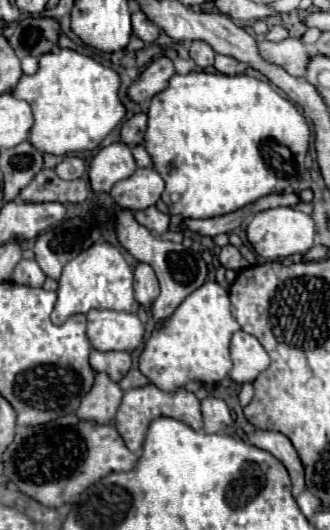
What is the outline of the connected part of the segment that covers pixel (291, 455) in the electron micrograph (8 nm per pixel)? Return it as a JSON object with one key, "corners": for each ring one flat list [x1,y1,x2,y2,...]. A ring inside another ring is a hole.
{"corners":[[256,429,248,435,248,441,264,451,270,451,278,461,284,463,284,467,288,469,290,479,292,479,292,495,298,495,300,491,304,491,304,467,300,463,300,457,298,457,294,445,290,443,290,439,284,433]]}

